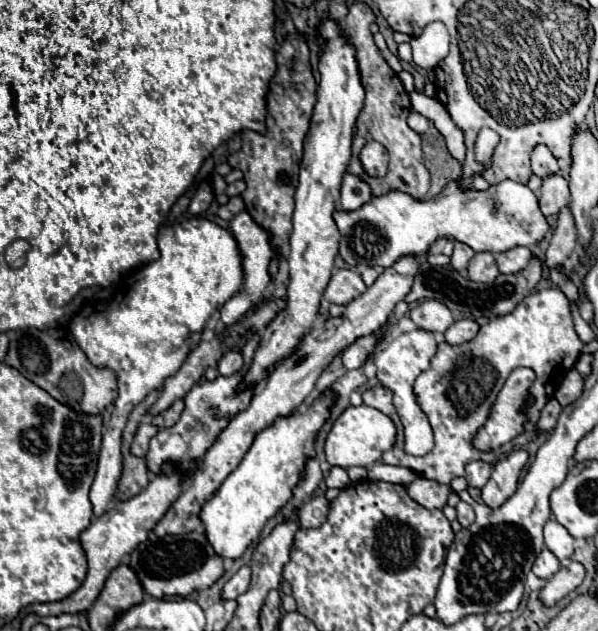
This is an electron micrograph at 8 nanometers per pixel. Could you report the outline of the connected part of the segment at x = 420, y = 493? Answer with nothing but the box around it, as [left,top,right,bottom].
[407,478,451,510]

